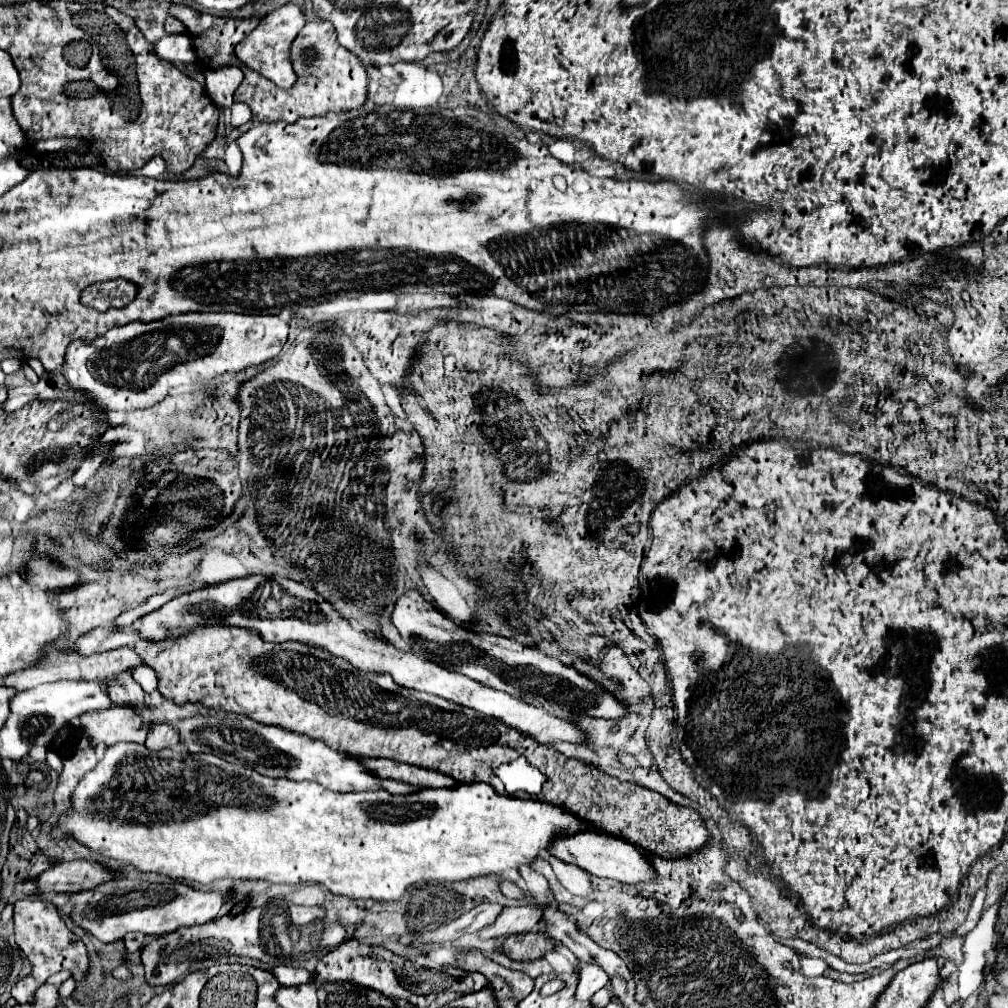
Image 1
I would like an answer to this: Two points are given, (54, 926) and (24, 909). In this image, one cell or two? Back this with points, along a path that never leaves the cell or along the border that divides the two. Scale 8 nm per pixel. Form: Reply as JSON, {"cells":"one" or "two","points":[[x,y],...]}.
{"cells":"one","points":[[39,915]]}

